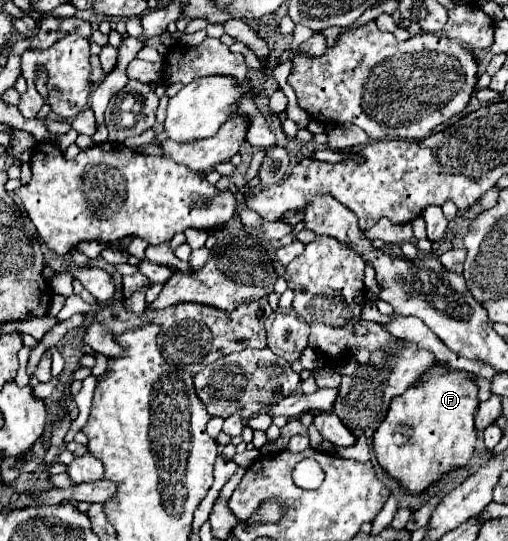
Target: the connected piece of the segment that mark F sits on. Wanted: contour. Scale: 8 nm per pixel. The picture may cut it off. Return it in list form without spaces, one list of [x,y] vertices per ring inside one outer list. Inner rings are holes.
[[[431,370],[419,386],[407,388],[405,394],[399,398],[393,398],[387,418],[383,424],[375,430],[373,434],[373,450],[379,466],[401,484],[409,494],[417,496],[427,492],[435,482],[439,482],[443,476],[451,474],[453,470],[463,468],[473,452],[475,452],[475,442],[477,442],[477,432],[473,428],[473,416],[479,406],[477,400],[477,386],[471,382],[469,372],[463,370]]]

